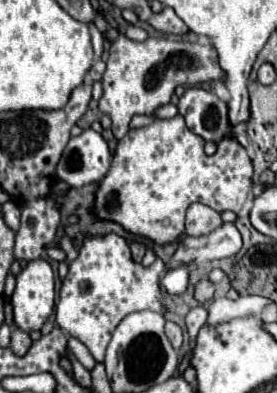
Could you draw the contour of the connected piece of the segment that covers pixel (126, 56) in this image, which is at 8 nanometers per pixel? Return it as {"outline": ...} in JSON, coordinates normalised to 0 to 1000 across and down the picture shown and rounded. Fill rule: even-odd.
{"outline":[[[433,76],[426,97],[397,117],[397,148],[368,188],[375,239],[354,254],[354,280],[404,300],[404,336],[433,356],[455,346],[477,295],[549,290],[585,265],[606,265],[635,219],[700,219],[801,198],[809,183],[787,168],[780,127],[758,112],[606,97],[534,97],[520,107],[484,107]]]}

